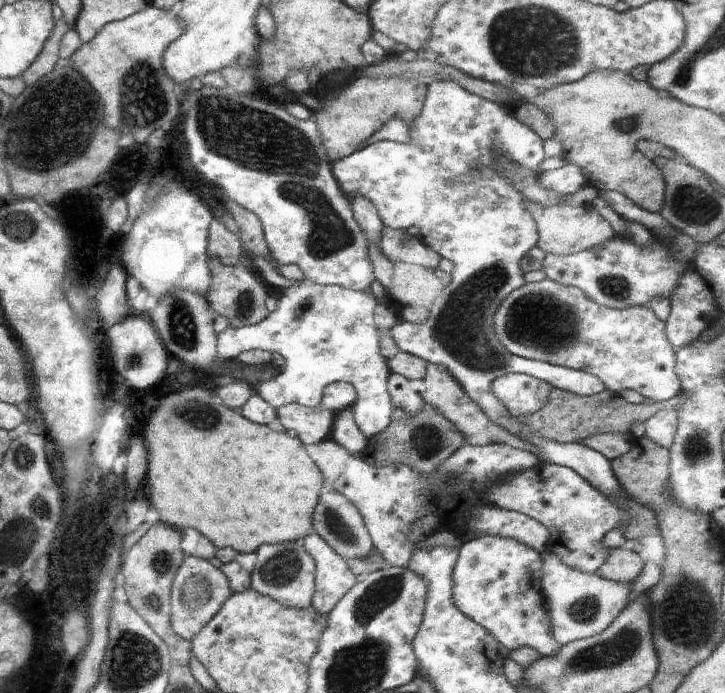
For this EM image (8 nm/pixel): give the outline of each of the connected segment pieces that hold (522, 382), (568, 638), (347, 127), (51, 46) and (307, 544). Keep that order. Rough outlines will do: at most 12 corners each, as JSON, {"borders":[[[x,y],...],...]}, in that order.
{"borders":[[[527,374],[494,378],[492,392],[513,417],[550,402],[555,387]],[[541,552],[542,592],[560,645],[600,634],[631,584]],[[360,78],[324,96],[316,128],[340,160],[394,116],[412,126],[424,84]],[[54,23],[42,52],[20,76],[27,89],[54,70],[60,40],[71,26]],[[316,532],[304,550],[316,564],[311,606],[324,616],[356,586],[355,574]]]}

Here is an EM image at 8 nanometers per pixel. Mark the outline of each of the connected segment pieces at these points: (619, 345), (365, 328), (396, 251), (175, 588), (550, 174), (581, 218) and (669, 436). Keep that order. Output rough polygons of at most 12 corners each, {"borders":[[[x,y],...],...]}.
{"borders":[[[545,278],[496,310],[512,354],[649,402],[681,392],[665,321]],[[303,279],[262,322],[217,334],[218,358],[280,354],[256,390],[275,411],[348,382],[370,439],[394,406],[372,286]],[[382,226],[380,252],[390,262],[438,271],[442,257],[406,230]],[[186,558],[171,588],[174,634],[191,641],[232,596],[225,574]],[[566,163],[543,171],[538,184],[558,194],[586,185],[582,170]],[[528,204],[545,254],[592,250],[614,238],[592,206]],[[662,408],[646,422],[645,435],[670,450],[678,414]]]}

